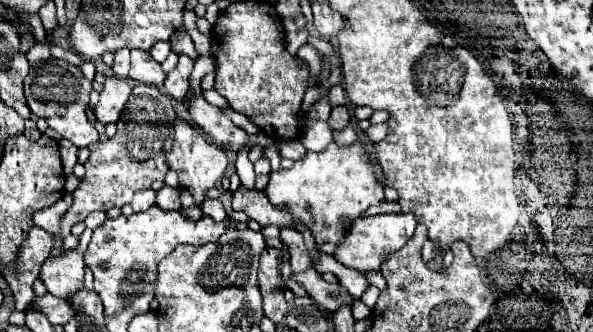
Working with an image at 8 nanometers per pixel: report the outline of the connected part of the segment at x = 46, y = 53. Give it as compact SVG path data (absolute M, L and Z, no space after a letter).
M31 48L29 52L27 52L27 59L31 66L33 66L33 62L35 60L49 60L51 58L51 48Z

